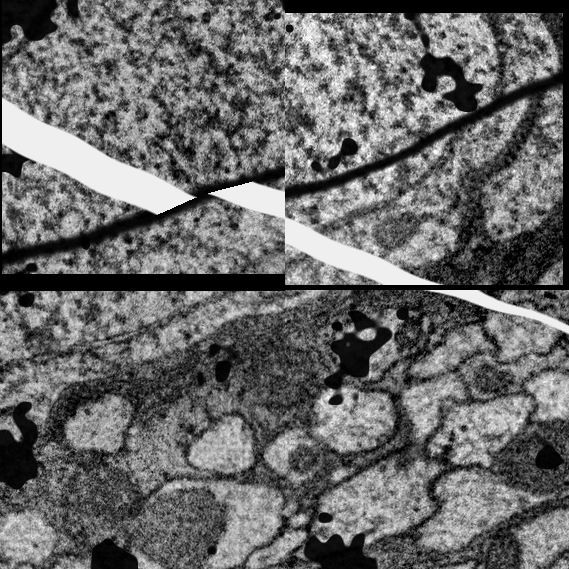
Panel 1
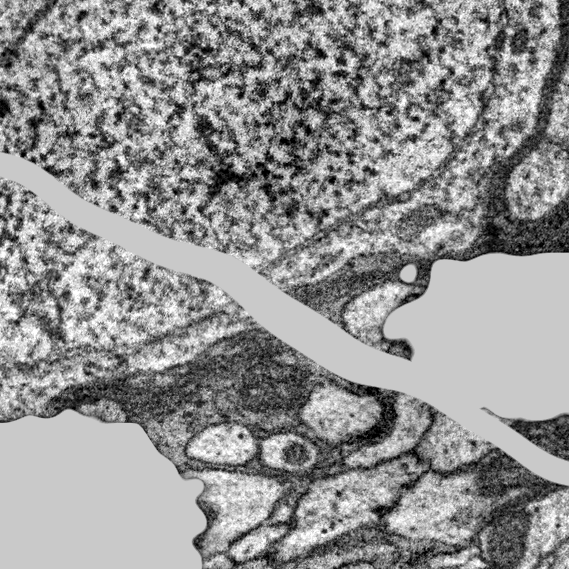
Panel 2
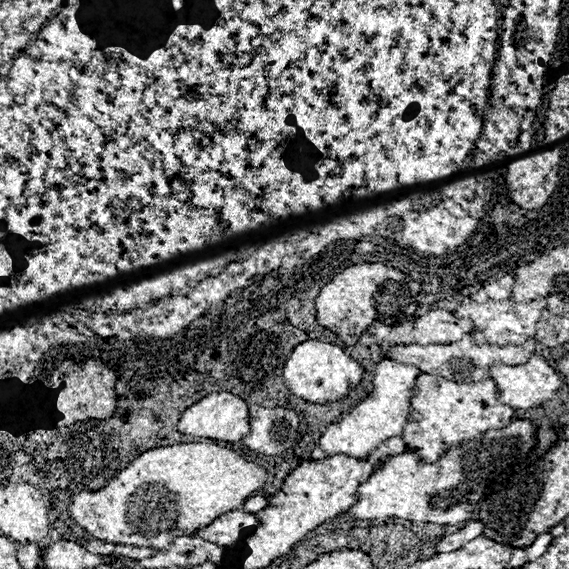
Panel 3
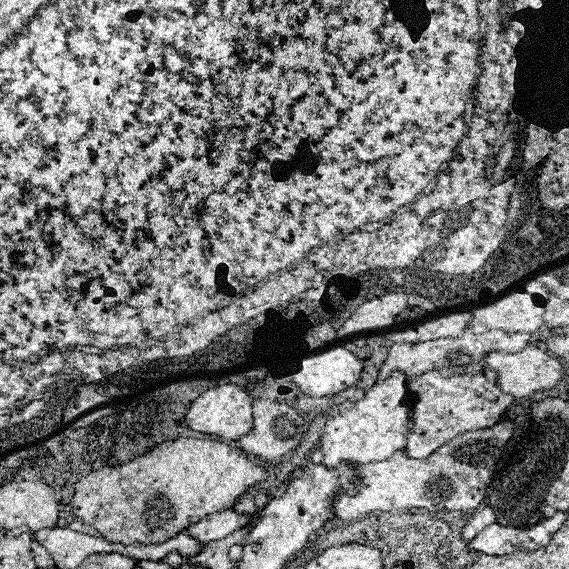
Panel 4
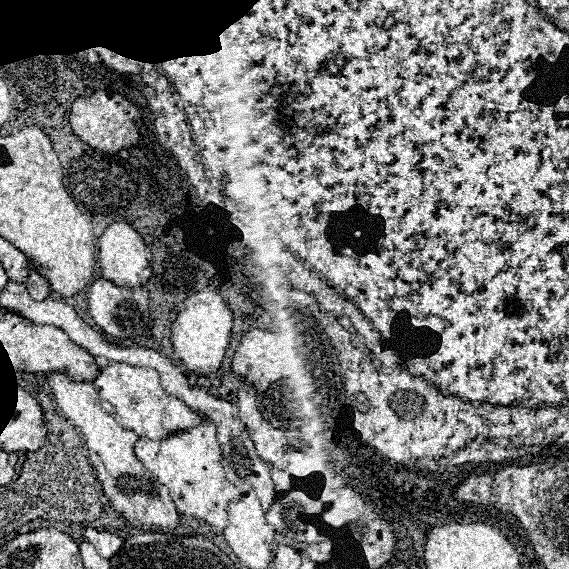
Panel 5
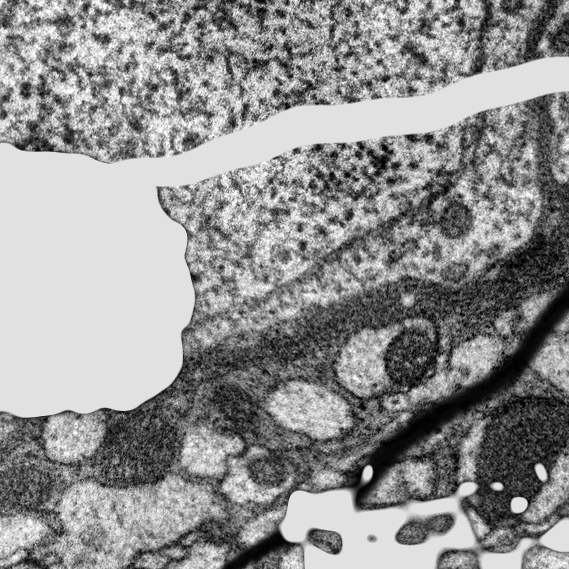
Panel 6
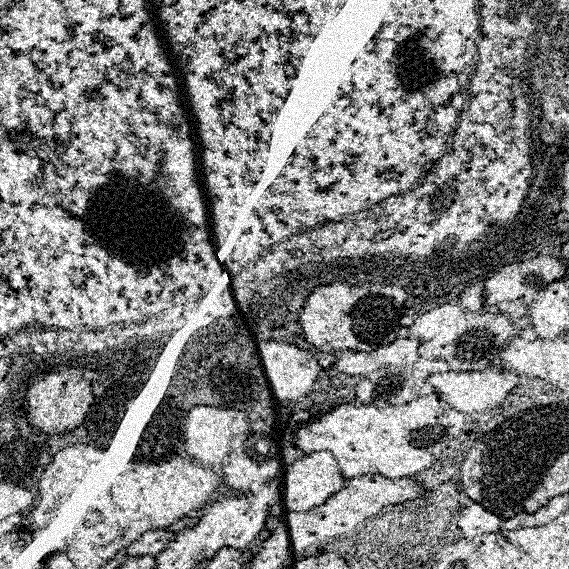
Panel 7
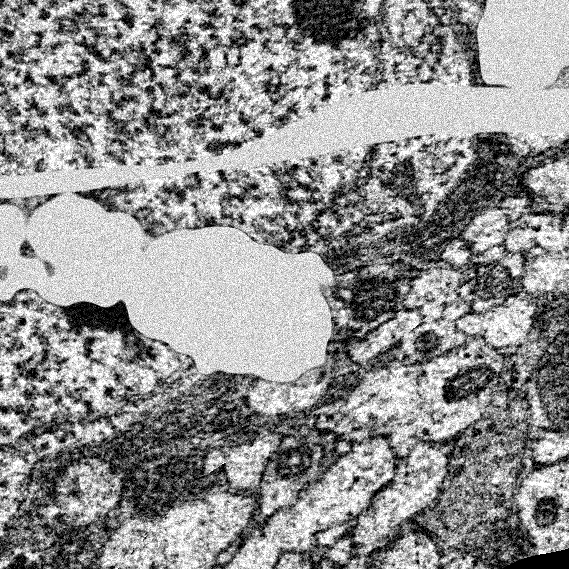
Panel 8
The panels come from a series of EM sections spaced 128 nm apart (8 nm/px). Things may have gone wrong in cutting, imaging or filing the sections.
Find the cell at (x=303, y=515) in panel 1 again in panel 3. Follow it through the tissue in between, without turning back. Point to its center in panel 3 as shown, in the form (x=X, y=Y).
(x=257, y=502)

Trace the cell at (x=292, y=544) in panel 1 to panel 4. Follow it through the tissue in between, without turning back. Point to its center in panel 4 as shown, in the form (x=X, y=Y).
(x=217, y=527)

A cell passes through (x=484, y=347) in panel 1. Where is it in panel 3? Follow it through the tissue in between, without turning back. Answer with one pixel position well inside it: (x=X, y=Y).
(x=441, y=328)

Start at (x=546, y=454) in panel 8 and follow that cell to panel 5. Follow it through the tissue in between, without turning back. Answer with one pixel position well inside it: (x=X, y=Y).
(x=107, y=545)

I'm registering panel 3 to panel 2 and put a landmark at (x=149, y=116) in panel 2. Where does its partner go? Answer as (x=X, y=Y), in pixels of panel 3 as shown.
(x=152, y=145)

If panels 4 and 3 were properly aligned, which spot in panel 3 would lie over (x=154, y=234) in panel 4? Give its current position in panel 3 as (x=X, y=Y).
(x=174, y=245)

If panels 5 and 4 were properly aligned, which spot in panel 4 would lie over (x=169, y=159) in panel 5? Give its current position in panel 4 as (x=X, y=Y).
(x=141, y=365)

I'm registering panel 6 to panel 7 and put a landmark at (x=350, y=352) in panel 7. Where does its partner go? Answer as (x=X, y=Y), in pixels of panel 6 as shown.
(x=383, y=391)

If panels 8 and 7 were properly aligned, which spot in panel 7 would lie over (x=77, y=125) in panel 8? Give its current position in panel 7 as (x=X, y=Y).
(x=144, y=65)

